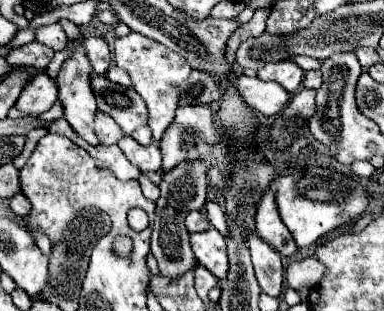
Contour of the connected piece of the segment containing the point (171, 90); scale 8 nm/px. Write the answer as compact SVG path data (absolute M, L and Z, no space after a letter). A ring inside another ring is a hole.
M131 32L129 36L117 38L113 52L115 52L117 66L127 70L133 90L137 94L141 94L141 98L145 100L145 104L149 108L149 128L153 130L153 140L159 142L163 132L175 118L175 108L177 108L177 100L179 100L177 86L191 74L191 66L177 52L169 50L167 46L163 46L151 38L143 38L143 34L135 34L135 32Z

